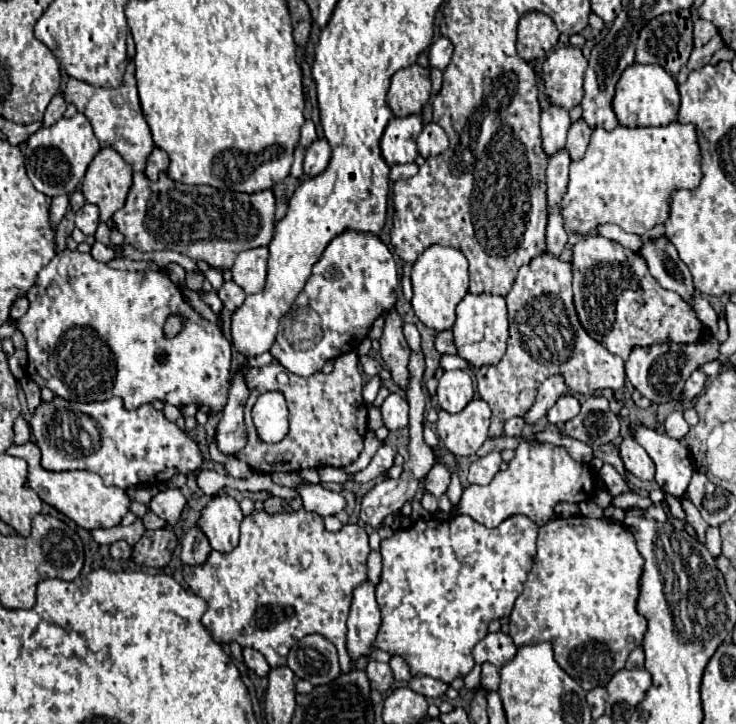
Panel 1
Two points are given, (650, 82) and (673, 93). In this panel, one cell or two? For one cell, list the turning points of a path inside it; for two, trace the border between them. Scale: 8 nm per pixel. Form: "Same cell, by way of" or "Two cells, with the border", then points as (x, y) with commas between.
Same cell, by way of (666, 87)

